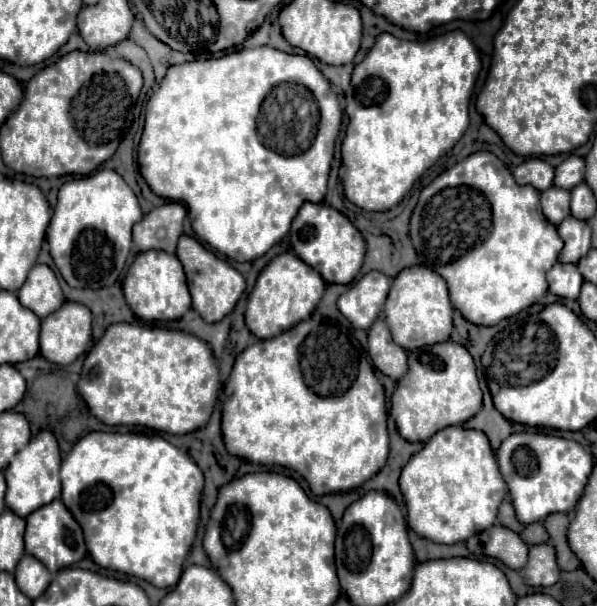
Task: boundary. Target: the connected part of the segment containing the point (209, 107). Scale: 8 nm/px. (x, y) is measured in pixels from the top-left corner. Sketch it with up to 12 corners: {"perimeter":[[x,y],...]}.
{"perimeter":[[307,55],[171,65],[137,149],[235,261],[321,203],[341,105]]}

